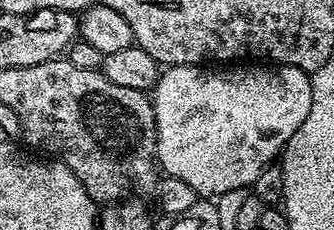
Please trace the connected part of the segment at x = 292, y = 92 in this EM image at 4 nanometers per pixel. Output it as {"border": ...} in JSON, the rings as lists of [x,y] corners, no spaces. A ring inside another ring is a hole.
{"border":[[[244,63],[239,67],[170,65],[159,74],[156,86],[151,90],[150,100],[156,116],[156,160],[159,168],[169,177],[183,179],[188,186],[194,187],[197,195],[211,195],[217,199],[224,192],[234,191],[235,188],[252,187],[263,169],[273,164],[281,156],[284,145],[290,139],[290,135],[294,135],[294,131],[298,131],[298,127],[302,127],[302,123],[306,123],[306,115],[310,115],[312,79],[310,74],[298,67],[275,63]]]}

